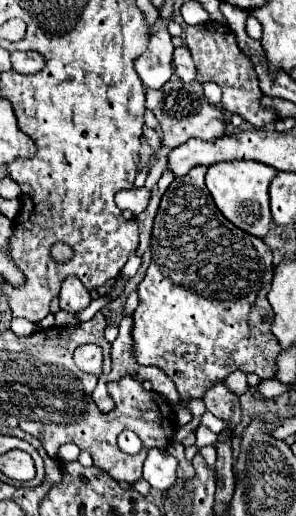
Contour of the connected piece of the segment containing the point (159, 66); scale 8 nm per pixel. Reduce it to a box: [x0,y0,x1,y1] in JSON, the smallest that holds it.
[134,28,174,90]

